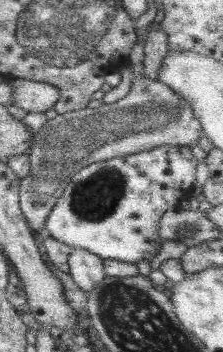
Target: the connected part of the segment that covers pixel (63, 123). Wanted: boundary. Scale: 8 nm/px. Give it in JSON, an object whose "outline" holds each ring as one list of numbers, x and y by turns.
{"outline":[[138,39,129,52,129,63,132,64,133,79,129,93,114,104,102,104,98,109,81,109,60,114,54,119,47,120,44,126,32,133,32,144,29,148,30,174,36,184,28,186,28,178,21,179,19,192,19,205,25,221,33,230,44,234,44,223,60,195,65,191,72,176,81,168,94,162,100,162,116,156,136,154,144,150,152,150,152,147,166,145,191,146,197,144,203,136,202,125,195,117,190,103,179,94,176,94,170,86,158,80,150,80,144,76,143,67,144,49,143,42]]}

